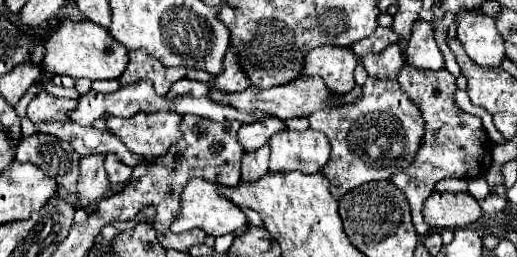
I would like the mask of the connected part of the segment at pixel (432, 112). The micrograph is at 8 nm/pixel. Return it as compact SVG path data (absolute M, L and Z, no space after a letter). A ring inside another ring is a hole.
M405 64L403 70L397 74L397 82L423 112L425 138L415 162L405 172L393 176L391 182L399 190L403 190L403 194L409 198L413 226L417 234L423 236L429 228L423 222L421 208L425 198L431 196L435 182L439 182L441 178L473 180L473 178L485 176L491 166L491 144L489 144L489 138L485 136L481 118L471 116L457 106L455 102L457 84L455 84L455 78L445 68L433 72L433 70L415 70L415 66Z

